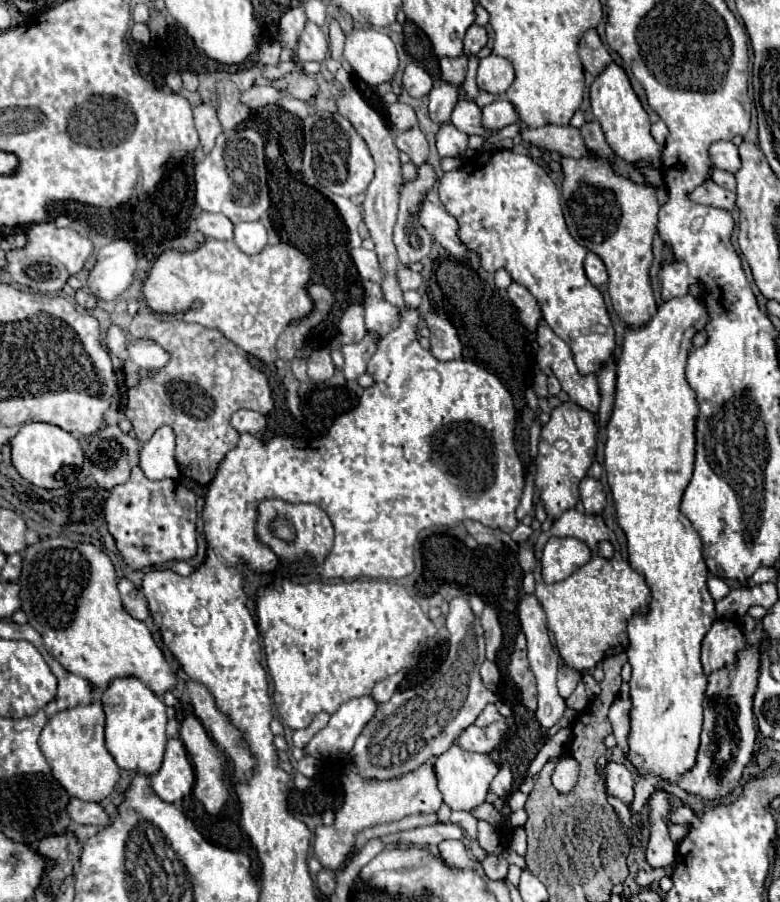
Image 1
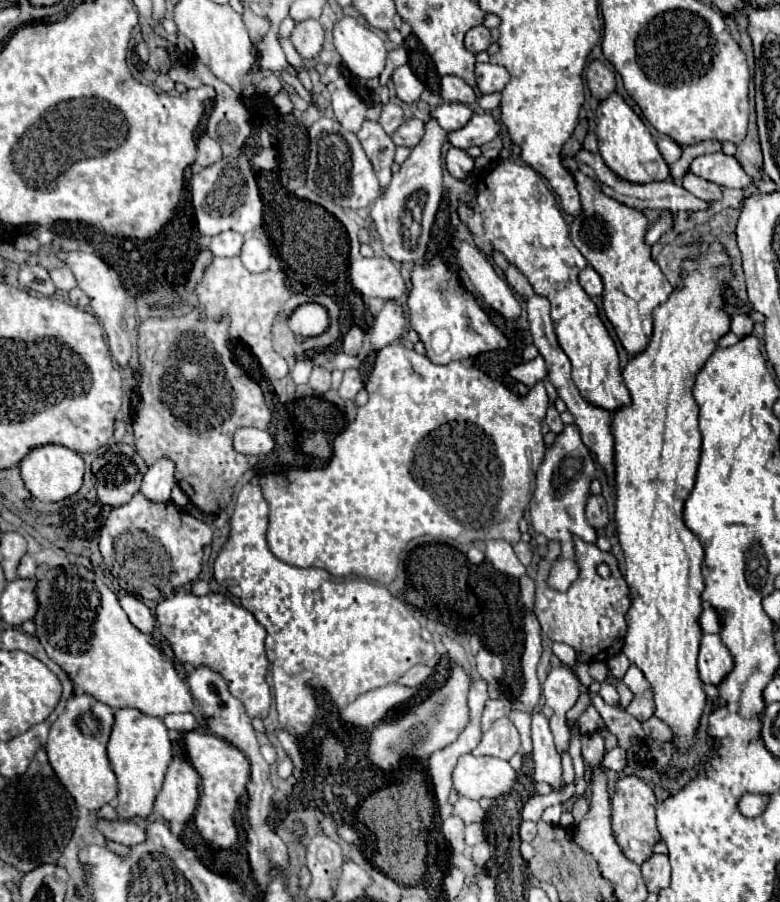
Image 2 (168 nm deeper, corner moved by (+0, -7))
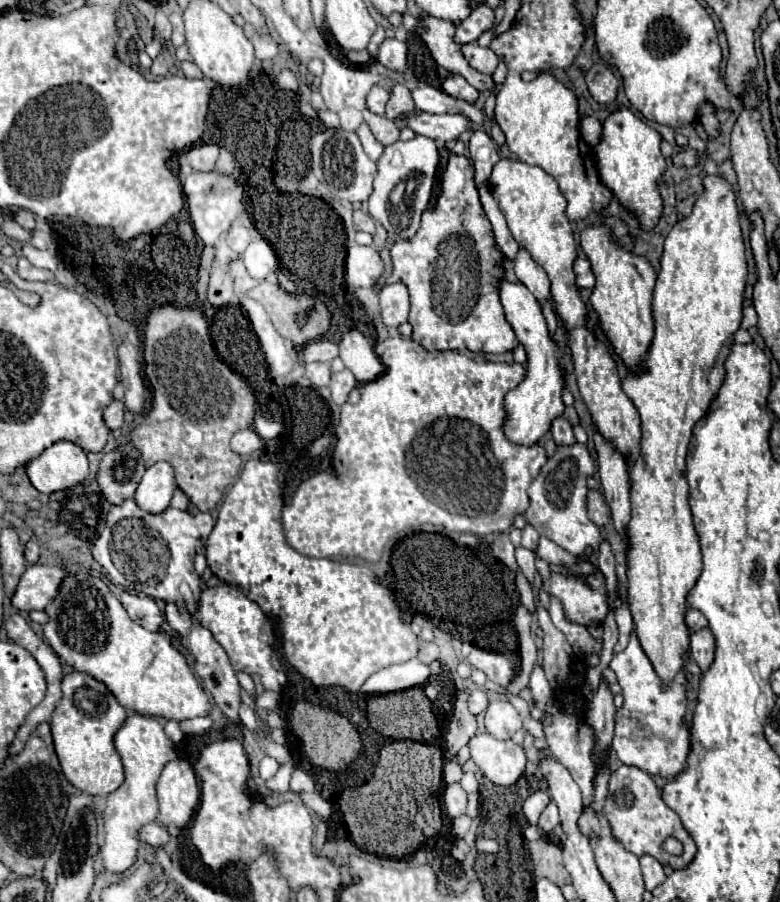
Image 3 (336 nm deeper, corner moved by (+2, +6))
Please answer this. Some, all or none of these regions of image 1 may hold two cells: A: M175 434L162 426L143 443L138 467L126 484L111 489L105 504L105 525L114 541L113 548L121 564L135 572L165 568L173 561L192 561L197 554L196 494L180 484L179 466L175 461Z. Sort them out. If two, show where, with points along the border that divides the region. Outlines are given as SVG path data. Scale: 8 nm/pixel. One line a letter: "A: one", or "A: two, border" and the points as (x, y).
A: two, border (138, 467), (149, 479), (161, 480), (169, 478), (177, 481)

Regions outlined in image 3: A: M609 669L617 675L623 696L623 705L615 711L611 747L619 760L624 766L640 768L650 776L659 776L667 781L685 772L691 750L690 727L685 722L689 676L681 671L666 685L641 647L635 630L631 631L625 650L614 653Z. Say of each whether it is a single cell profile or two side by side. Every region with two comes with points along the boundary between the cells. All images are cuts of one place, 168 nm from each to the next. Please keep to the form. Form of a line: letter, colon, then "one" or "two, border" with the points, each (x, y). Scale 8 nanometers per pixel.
A: one

